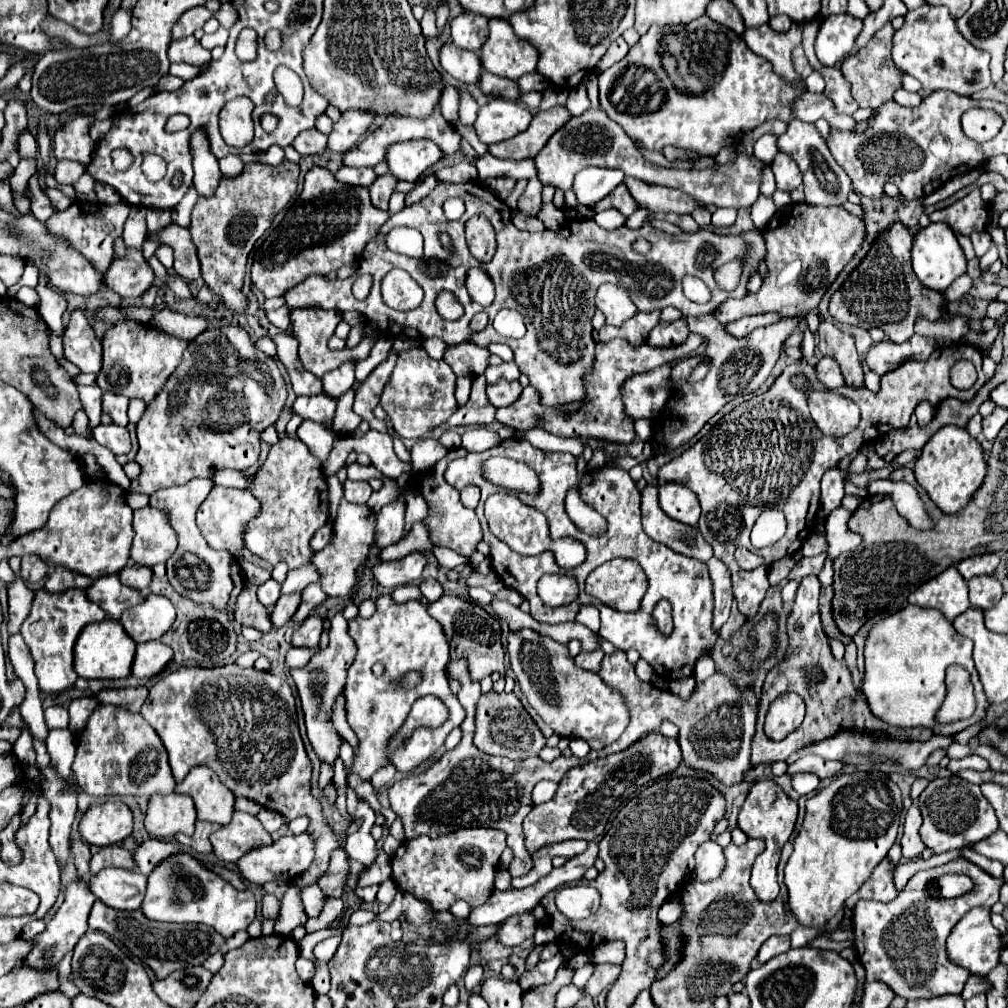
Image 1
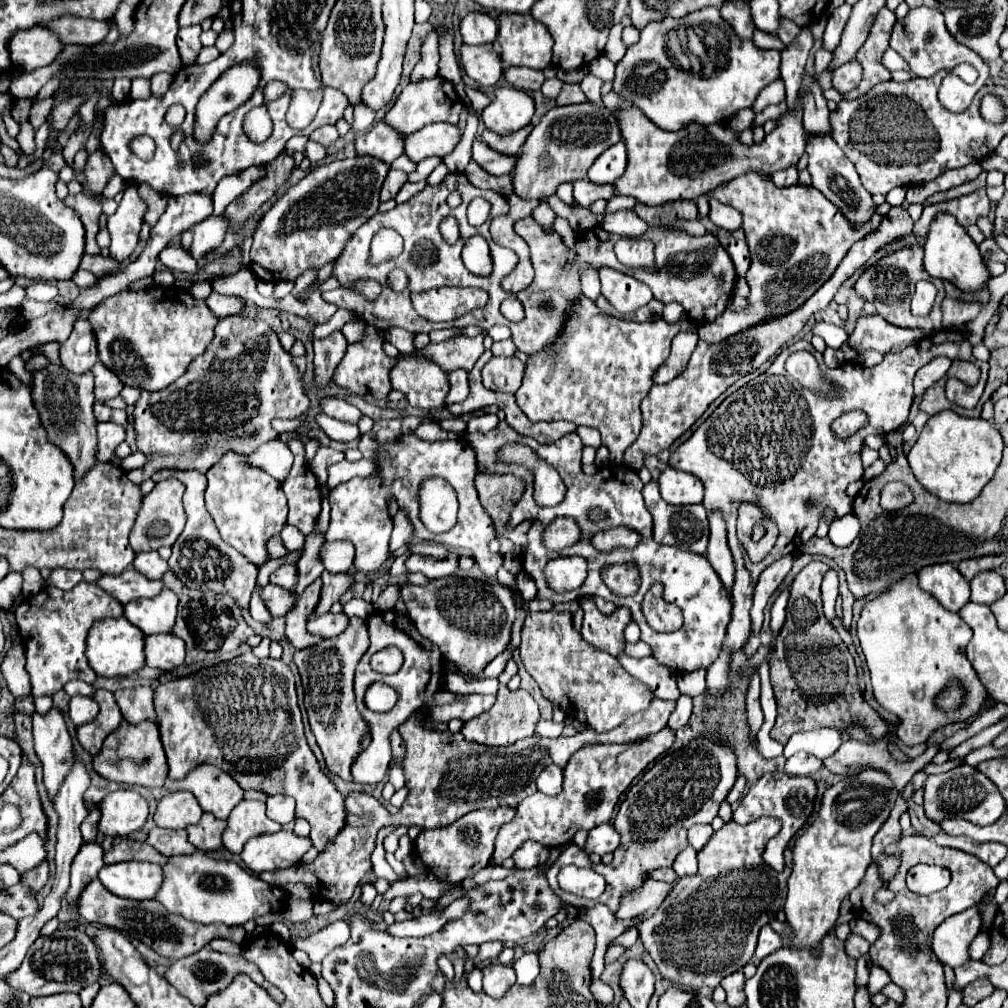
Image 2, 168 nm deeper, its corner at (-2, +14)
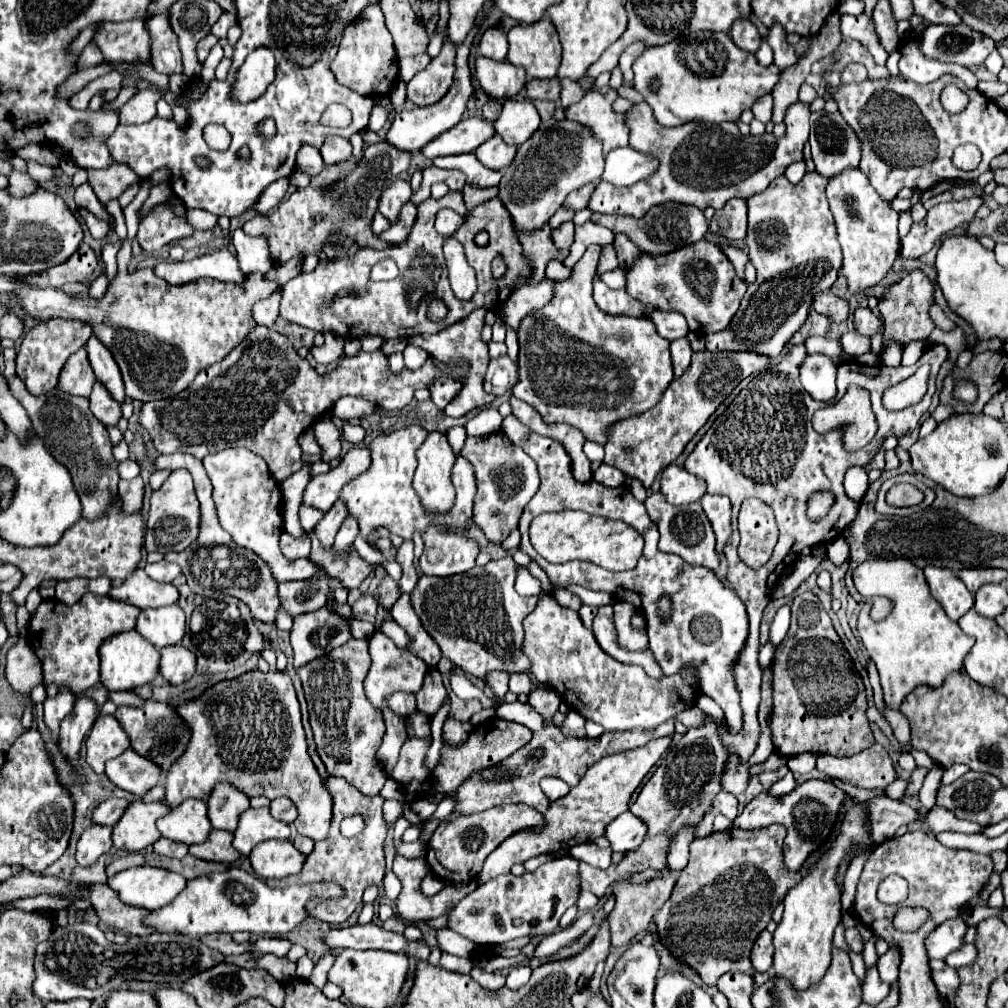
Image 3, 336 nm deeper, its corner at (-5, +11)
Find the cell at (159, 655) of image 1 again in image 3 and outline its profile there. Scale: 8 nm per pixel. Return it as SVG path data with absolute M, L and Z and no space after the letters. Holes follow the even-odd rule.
M176 644L172 648L162 648L160 650L162 660L160 660L160 674L174 686L190 680L194 676L196 668L196 656L188 652L184 646Z

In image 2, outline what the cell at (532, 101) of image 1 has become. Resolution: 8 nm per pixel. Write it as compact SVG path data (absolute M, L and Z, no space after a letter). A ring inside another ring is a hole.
M557 77L545 79L545 83L541 85L541 93L543 93L545 97L551 97L551 99L555 99L555 97L559 95L559 89L561 89L561 81L559 81Z

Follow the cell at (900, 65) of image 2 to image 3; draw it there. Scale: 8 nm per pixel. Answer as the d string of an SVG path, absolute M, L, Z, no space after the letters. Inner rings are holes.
M860 14L860 16L842 16L842 34L844 38L854 38L862 44L868 46L868 52L874 56L876 64L886 64L888 60L888 52L882 48L878 34L874 30L874 22L868 14Z

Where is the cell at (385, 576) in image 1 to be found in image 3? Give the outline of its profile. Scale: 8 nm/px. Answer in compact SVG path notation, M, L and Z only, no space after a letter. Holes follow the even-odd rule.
M434 524L426 528L422 538L424 554L420 556L420 568L424 574L452 576L476 566L476 556L480 552L478 542L462 534L448 534Z

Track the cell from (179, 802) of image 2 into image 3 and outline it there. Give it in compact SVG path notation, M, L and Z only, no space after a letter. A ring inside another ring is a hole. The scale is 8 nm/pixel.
M186 800L180 808L174 808L168 816L158 820L158 830L164 838L184 844L202 844L208 840L212 824L202 800Z

